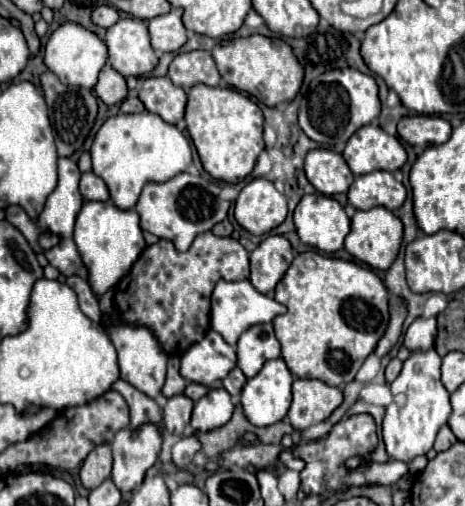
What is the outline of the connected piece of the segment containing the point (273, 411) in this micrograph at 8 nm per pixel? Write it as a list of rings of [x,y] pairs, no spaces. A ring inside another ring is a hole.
[[[281,357],[267,361],[263,369],[243,385],[241,407],[247,419],[257,427],[281,421],[291,405],[291,383],[293,375]]]

